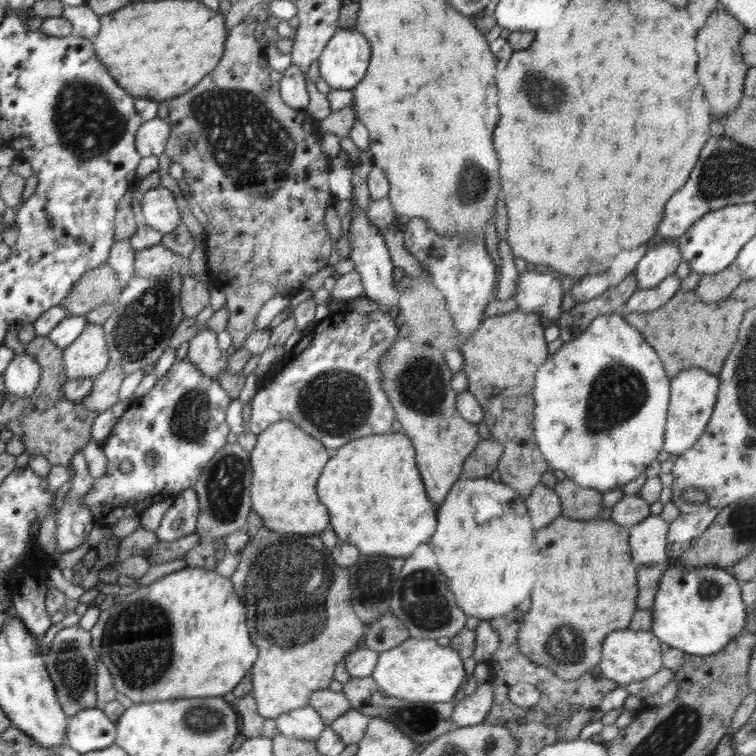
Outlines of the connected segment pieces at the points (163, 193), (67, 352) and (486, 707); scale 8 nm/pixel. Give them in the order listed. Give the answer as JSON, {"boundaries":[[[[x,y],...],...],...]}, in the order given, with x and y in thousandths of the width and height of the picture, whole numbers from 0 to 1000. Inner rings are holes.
{"boundaries":[[[[209,245],[194,251],[187,262],[187,295],[222,310],[231,307],[239,295],[239,286],[228,253]]],[[[116,426],[103,447],[83,462],[83,489],[89,501],[126,500],[144,483],[136,431]]],[[[643,876],[631,877],[626,894],[631,899],[631,914],[603,931],[598,943],[598,955],[604,962],[638,958],[642,955],[646,942],[651,939],[653,922],[647,880]]]]}

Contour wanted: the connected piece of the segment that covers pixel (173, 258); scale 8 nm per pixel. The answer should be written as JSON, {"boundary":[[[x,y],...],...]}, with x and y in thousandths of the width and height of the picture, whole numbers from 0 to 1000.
{"boundary":[[[216,321],[180,332],[179,365],[209,368],[214,365],[251,365],[250,341],[237,339],[220,328]]]}

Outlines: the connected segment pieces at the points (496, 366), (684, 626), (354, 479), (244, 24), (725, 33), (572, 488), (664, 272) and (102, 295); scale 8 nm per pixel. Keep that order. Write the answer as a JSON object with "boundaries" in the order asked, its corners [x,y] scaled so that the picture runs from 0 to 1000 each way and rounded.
{"boundaries":[[[[681,407],[677,413],[640,422],[630,439],[616,452],[608,455],[614,472],[612,489],[620,505],[618,517],[631,526],[639,542],[639,557],[646,563],[649,577],[665,587],[665,602],[657,616],[664,639],[673,640],[693,659],[716,638],[717,627],[726,616],[708,583],[708,563],[705,562],[708,496],[728,470],[720,444],[721,429],[712,411],[696,414],[688,407]]],[[[882,741],[861,802],[864,815],[860,835],[884,854],[910,866],[934,868],[952,862],[987,825],[987,803],[980,790],[980,774],[966,755],[948,749],[907,751]]],[[[532,570],[504,575],[480,577],[474,582],[460,585],[460,587],[454,587],[446,594],[447,597],[442,606],[437,604],[434,614],[426,620],[426,627],[422,630],[418,642],[418,651],[426,668],[431,669],[434,677],[437,677],[437,696],[442,698],[442,704],[444,705],[444,709],[447,709],[446,720],[451,721],[455,720],[455,717],[460,717],[460,720],[471,720],[474,728],[479,730],[480,735],[481,733],[491,734],[508,731],[520,737],[534,735],[534,738],[540,738],[540,735],[542,735],[542,733],[545,733],[558,717],[566,717],[569,709],[577,704],[577,680],[574,680],[577,675],[574,675],[574,667],[569,664],[569,659],[563,656],[563,648],[561,648],[561,640],[558,640],[560,635],[556,632],[556,623],[550,614],[549,593],[546,591],[542,578]]],[[[331,21],[319,26],[312,34],[302,41],[298,56],[298,65],[290,83],[283,93],[274,98],[267,108],[263,108],[249,122],[225,131],[222,163],[225,165],[225,180],[222,181],[216,201],[221,204],[226,214],[233,214],[242,220],[242,235],[253,249],[253,259],[259,265],[267,280],[275,287],[275,298],[270,304],[271,336],[275,347],[275,360],[271,368],[288,385],[299,390],[299,411],[303,422],[298,431],[299,439],[307,446],[310,460],[321,460],[328,444],[340,437],[340,418],[345,409],[357,399],[362,392],[373,390],[384,393],[393,390],[407,373],[410,365],[418,362],[434,351],[434,343],[439,336],[439,315],[437,315],[431,298],[429,296],[429,283],[437,272],[442,272],[443,262],[435,247],[435,209],[426,198],[426,177],[418,171],[419,159],[410,153],[405,146],[384,143],[369,126],[369,107],[357,106],[356,98],[360,90],[356,89],[349,63],[341,58],[336,49],[339,21]]],[[[947,9],[944,15],[937,21],[931,34],[923,38],[921,49],[921,71],[926,74],[923,78],[923,103],[926,103],[926,111],[931,114],[934,119],[934,132],[939,135],[939,148],[944,151],[944,155],[962,155],[964,148],[968,148],[980,135],[984,119],[984,104],[991,91],[991,86],[985,83],[980,67],[981,49],[987,37],[978,28],[971,24],[963,15],[954,9]]],[[[747,631],[738,634],[731,649],[741,657],[742,680],[759,688],[792,685],[794,676],[799,671],[798,649],[771,644]]],[[[878,319],[854,332],[839,358],[843,381],[852,384],[873,376],[882,365],[893,362],[902,347],[894,319]]],[[[143,349],[114,360],[79,401],[90,418],[115,418],[124,407],[151,398],[160,389],[159,374]]]]}

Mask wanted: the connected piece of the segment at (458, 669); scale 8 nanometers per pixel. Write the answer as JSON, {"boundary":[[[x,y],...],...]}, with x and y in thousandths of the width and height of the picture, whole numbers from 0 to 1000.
{"boundary":[[[542,843],[526,854],[504,862],[491,896],[508,918],[541,927],[593,929],[616,897],[612,873],[590,849]]]}

